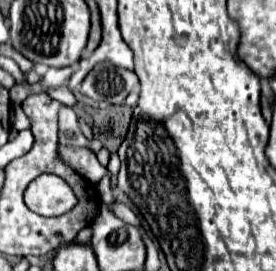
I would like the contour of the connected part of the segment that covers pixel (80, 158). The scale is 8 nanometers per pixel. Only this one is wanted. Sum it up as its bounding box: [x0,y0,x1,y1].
[58,144,108,185]

